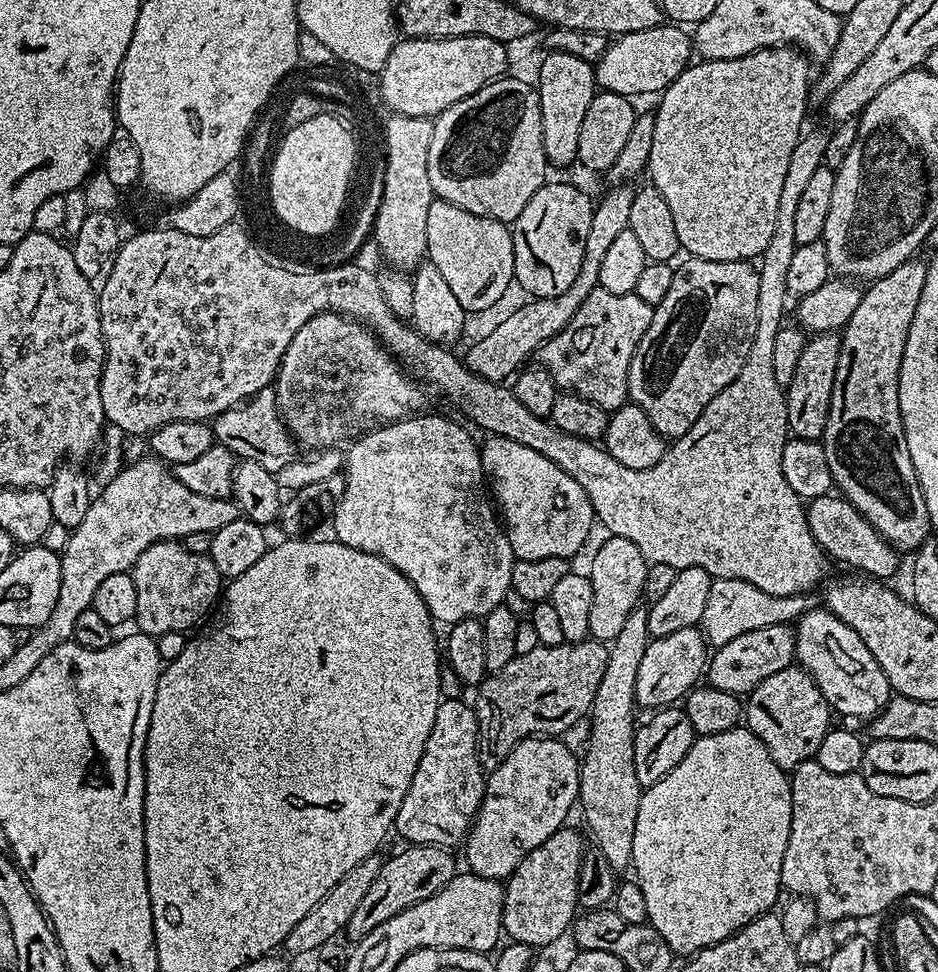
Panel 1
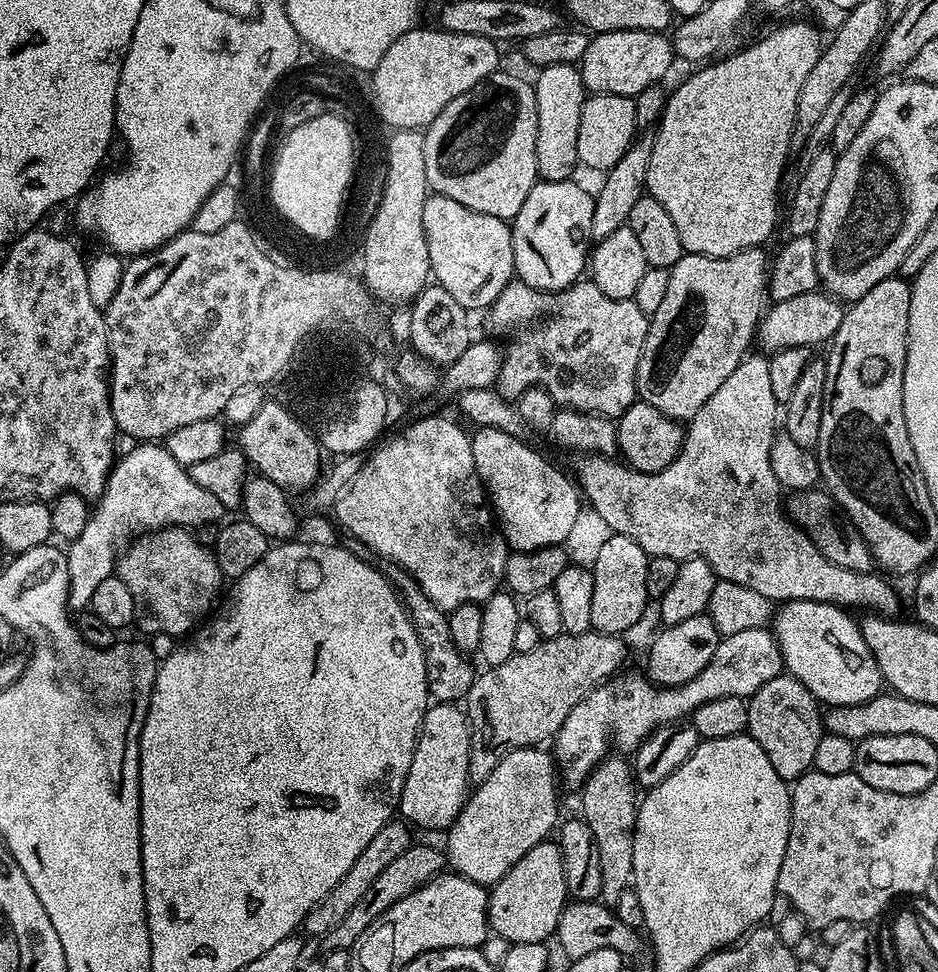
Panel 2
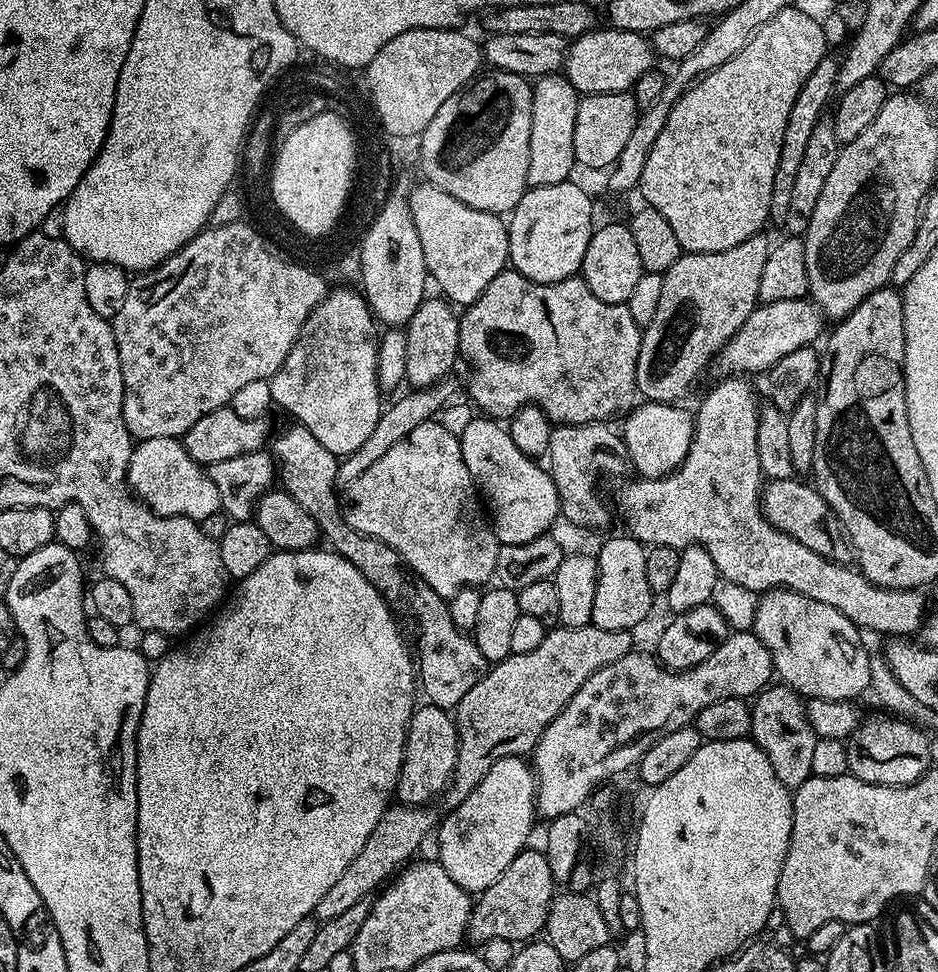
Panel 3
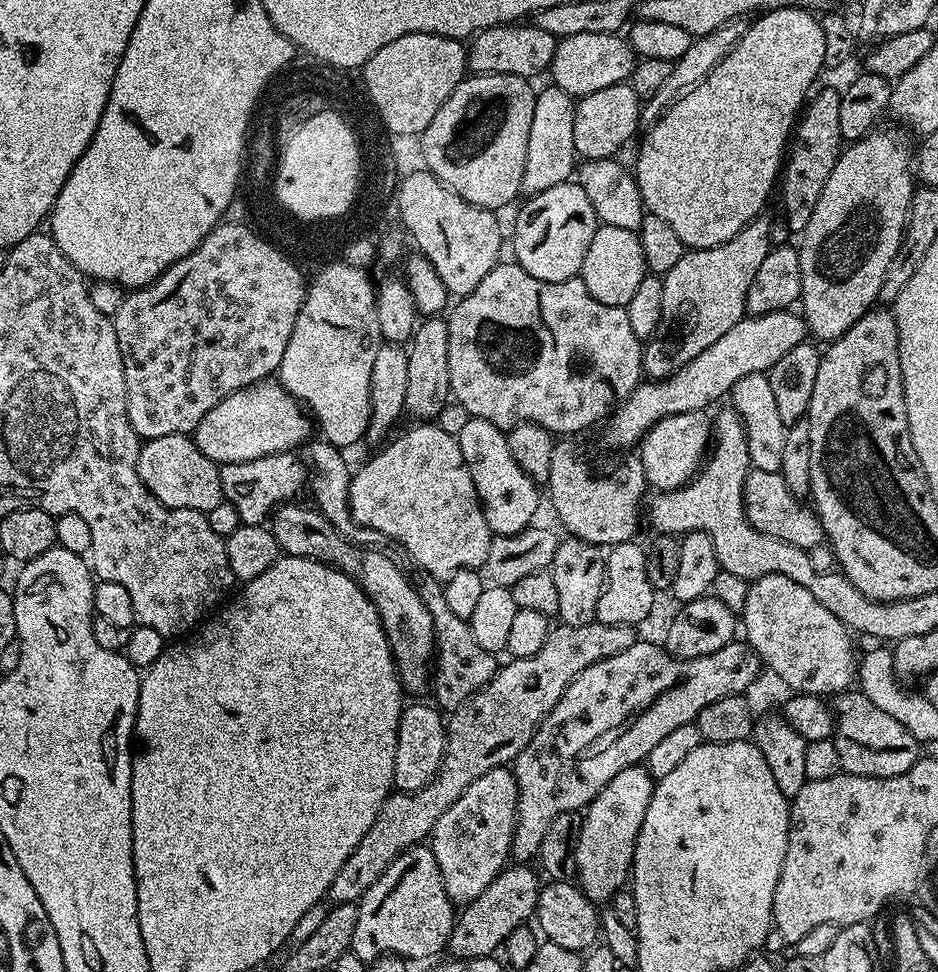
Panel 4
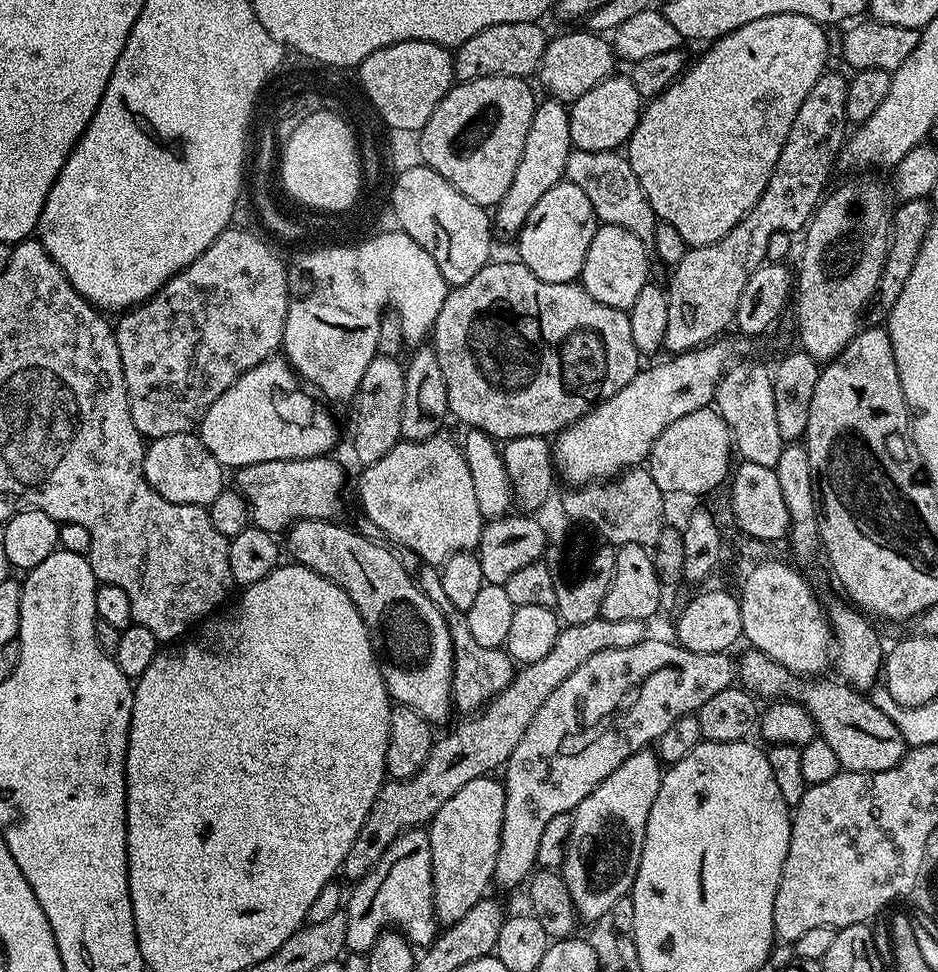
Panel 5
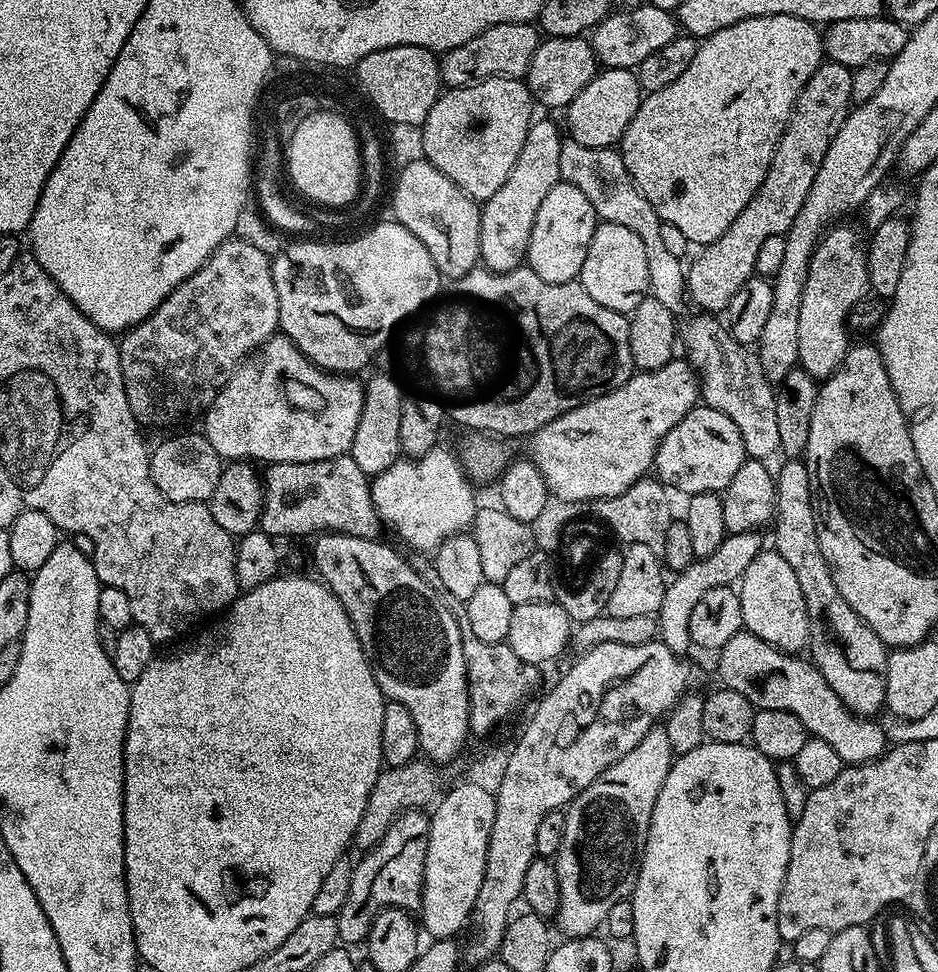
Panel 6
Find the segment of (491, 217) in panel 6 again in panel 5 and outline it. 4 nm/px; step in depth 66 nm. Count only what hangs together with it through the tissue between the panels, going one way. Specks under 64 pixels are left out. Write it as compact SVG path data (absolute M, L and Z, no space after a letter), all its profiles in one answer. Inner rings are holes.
M541 99L530 122L530 134L526 134L526 146L522 146L522 162L518 162L518 170L514 170L514 182L510 182L506 198L494 208L494 224L499 231L501 228L504 232L519 233L542 194L565 179L566 158L570 158L572 149L568 108L559 100Z

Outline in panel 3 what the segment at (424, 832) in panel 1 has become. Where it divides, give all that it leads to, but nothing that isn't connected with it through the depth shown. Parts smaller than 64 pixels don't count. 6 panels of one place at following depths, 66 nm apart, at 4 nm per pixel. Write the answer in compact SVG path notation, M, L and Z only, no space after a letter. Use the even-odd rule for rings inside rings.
M427 702L415 709L408 723L406 746L402 758L402 770L398 774L395 799L402 804L428 806L452 783L452 775L458 762L460 735L456 732L453 713Z

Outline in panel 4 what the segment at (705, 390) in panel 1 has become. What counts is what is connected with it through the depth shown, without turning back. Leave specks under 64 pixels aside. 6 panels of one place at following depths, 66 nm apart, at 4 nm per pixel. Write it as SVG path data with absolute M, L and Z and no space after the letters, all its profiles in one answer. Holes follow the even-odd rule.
M757 218L751 220L730 242L710 246L709 248L694 248L685 251L682 258L678 258L671 270L663 273L662 279L662 318L654 330L654 334L648 337L642 348L642 372L645 377L659 382L668 379L679 370L686 366L706 346L714 346L730 326L737 324L744 319L746 313L746 290L750 290L750 282L754 282L754 274L758 274L758 266L766 259L766 254L772 251L774 245L770 238L770 226L768 220Z

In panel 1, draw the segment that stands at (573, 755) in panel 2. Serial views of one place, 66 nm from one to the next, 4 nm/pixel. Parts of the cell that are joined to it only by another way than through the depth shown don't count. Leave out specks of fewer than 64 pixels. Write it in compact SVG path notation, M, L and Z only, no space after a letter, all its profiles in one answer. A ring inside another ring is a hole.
M788 624L762 626L762 630L750 630L730 638L711 653L706 665L706 680L711 687L737 694L753 692L770 674L793 667L796 655L796 637Z

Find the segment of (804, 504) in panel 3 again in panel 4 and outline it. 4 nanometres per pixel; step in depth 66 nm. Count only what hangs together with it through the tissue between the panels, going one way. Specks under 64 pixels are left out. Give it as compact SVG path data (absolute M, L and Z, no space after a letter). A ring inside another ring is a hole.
M752 468L744 479L744 513L762 534L770 534L770 538L779 538L782 542L790 542L790 546L798 546L805 550L813 550L821 543L825 543L824 527L816 516L815 507L809 506L805 501L794 495L790 486L780 477L779 472L758 470Z

